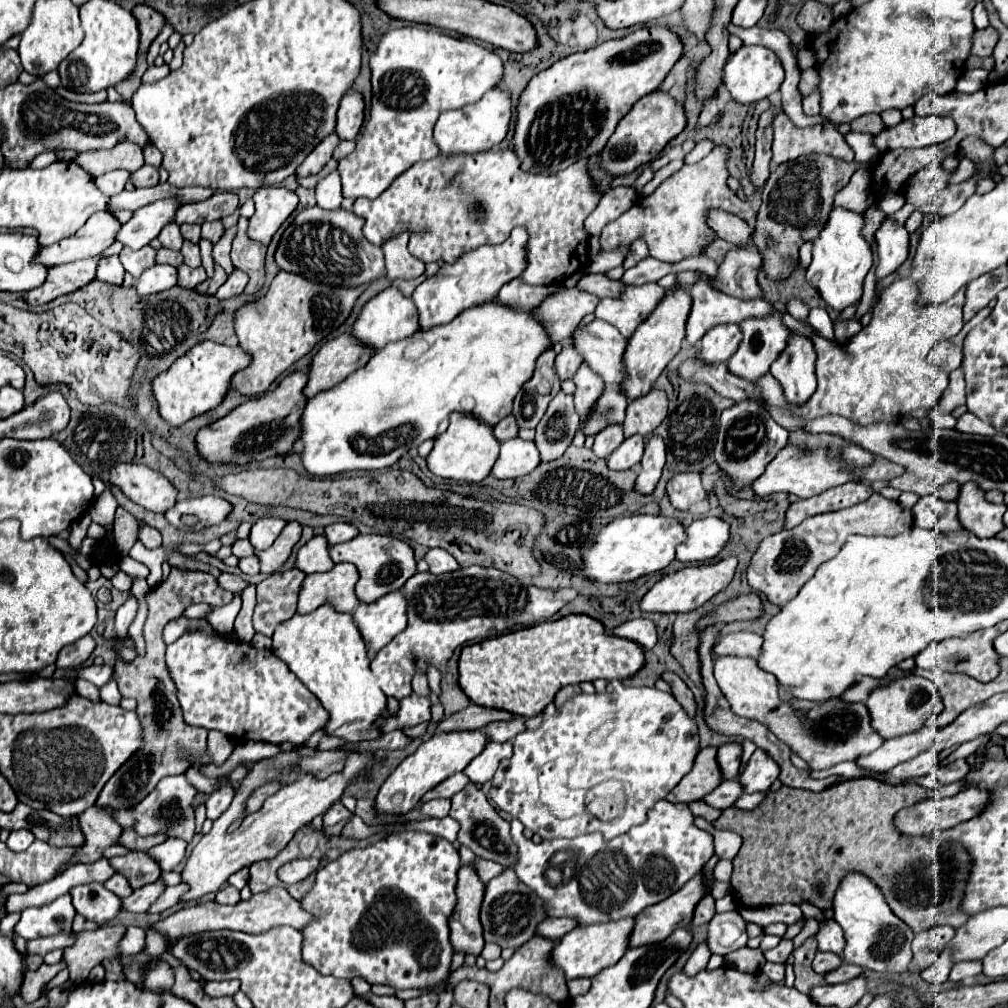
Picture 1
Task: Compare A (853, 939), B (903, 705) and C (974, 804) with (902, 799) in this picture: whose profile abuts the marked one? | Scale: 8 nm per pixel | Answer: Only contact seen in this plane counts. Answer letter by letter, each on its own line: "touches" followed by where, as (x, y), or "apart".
A: touches (881, 895)
B: apart
C: touches (910, 806)

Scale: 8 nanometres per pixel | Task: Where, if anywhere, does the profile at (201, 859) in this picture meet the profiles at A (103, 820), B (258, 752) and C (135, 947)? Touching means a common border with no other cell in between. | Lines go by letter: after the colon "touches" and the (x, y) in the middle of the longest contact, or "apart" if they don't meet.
A: apart
B: touches (267, 758)
C: apart

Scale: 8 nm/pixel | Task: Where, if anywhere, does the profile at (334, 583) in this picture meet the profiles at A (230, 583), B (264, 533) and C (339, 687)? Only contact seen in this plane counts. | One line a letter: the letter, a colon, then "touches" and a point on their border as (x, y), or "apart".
A: apart
B: apart
C: touches (320, 607)

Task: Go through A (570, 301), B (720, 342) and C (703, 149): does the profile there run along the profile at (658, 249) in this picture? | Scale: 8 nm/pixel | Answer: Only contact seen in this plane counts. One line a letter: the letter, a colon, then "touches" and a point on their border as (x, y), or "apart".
A: apart
B: apart
C: touches (701, 158)

